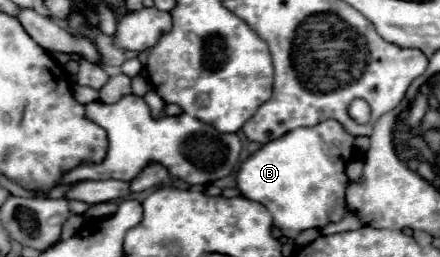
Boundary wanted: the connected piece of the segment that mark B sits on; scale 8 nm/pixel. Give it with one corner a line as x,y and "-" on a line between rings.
323,120
311,128
297,128
273,142
267,142
249,160
245,160
237,174
237,186
245,198
263,204
271,212
273,224
281,228
287,238
295,238
307,228
323,228
331,222
339,222
345,216
345,192
351,182
345,174
345,166
355,158
355,154
351,154
353,150
355,136
349,134
337,120

